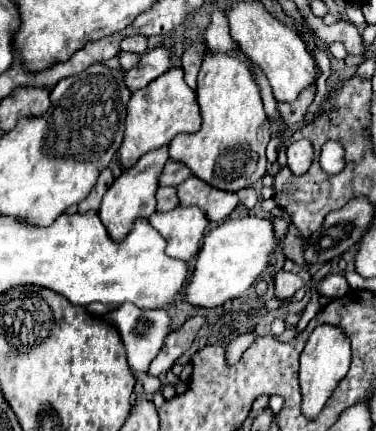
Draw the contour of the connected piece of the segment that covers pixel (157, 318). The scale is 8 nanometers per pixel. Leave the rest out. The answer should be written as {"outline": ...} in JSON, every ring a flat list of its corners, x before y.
{"outline":[[121,304,119,308,101,316,101,320,111,322,111,326,115,326,119,330,119,336,121,336,125,350,127,350,127,360,129,360,131,370,147,372,151,360,159,354,161,344,163,344,165,336,169,334,167,312,165,310,141,310,141,308,135,308,135,304]]}

